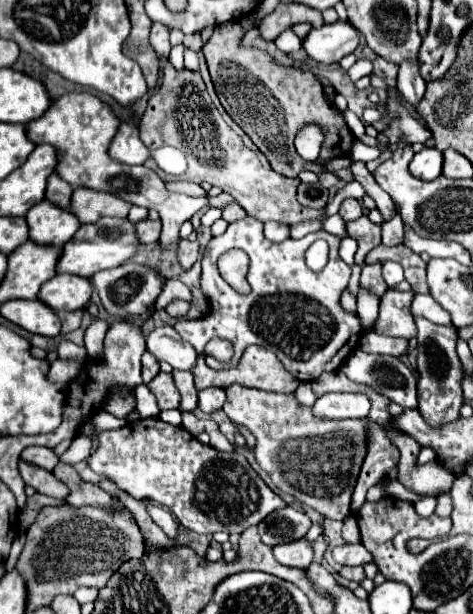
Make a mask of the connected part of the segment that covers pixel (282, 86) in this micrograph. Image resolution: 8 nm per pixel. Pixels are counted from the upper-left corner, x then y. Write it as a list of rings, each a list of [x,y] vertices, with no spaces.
[[[235,21],[223,23],[223,25],[215,27],[211,39],[203,47],[203,55],[205,55],[207,67],[211,73],[211,81],[215,85],[215,91],[217,91],[221,105],[225,107],[229,117],[251,137],[251,141],[265,153],[271,167],[277,173],[287,175],[287,177],[297,177],[303,169],[321,171],[319,165],[307,163],[305,159],[301,159],[299,153],[295,151],[295,145],[293,145],[295,135],[299,133],[299,127],[303,127],[307,123],[319,123],[323,127],[325,141],[321,147],[321,161],[331,159],[331,157],[339,157],[339,155],[347,155],[353,145],[353,135],[351,135],[347,123],[343,121],[343,117],[335,115],[331,111],[331,105],[323,97],[323,85],[319,83],[319,79],[309,71],[301,71],[295,67],[279,67],[275,61],[271,61],[271,57],[267,53],[263,53],[259,49],[241,47],[241,37],[243,37],[243,29],[239,23],[235,23]]]

